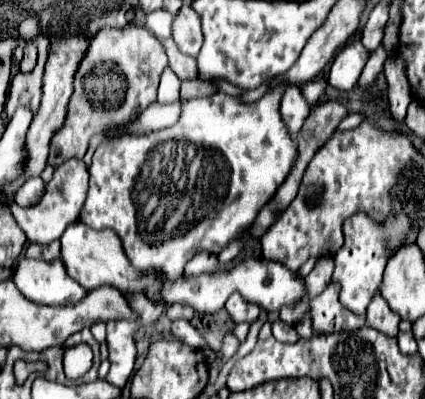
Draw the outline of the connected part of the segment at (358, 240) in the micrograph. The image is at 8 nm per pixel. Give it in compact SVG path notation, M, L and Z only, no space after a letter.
M356 213L344 223L344 247L334 257L334 275L332 281L340 283L340 303L352 313L364 317L366 307L372 295L378 291L382 281L382 271L386 267L388 255L404 245L404 237L408 233L408 217L400 215L386 225L376 225L368 215Z

